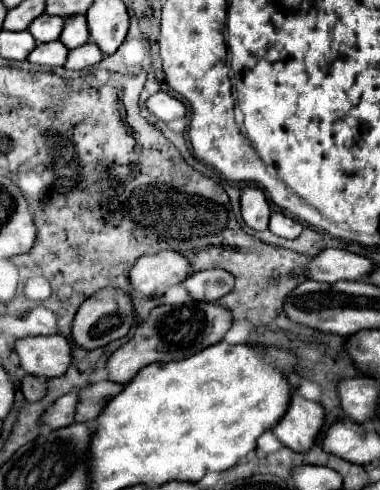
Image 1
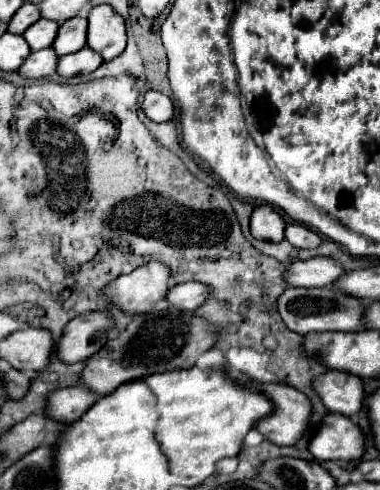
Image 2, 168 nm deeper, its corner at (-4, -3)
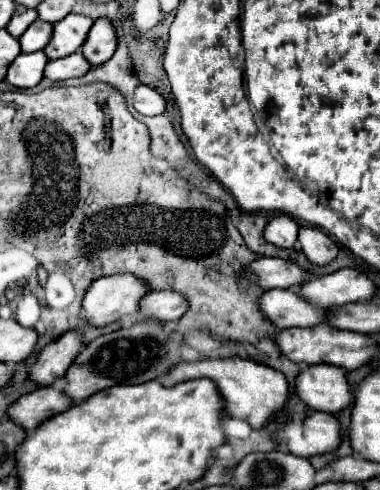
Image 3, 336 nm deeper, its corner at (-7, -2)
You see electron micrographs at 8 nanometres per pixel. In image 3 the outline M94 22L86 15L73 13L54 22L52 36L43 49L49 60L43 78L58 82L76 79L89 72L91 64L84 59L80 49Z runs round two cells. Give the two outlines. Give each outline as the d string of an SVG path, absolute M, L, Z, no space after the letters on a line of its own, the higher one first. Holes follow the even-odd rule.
M68 13L62 20L54 22L52 36L48 45L43 49L48 60L65 58L65 56L79 51L94 22L92 18L86 15L73 13Z
M79 50L70 54L70 56L65 56L65 58L47 62L43 78L48 78L52 82L76 79L79 76L84 76L90 68L91 64L84 59L82 51Z

